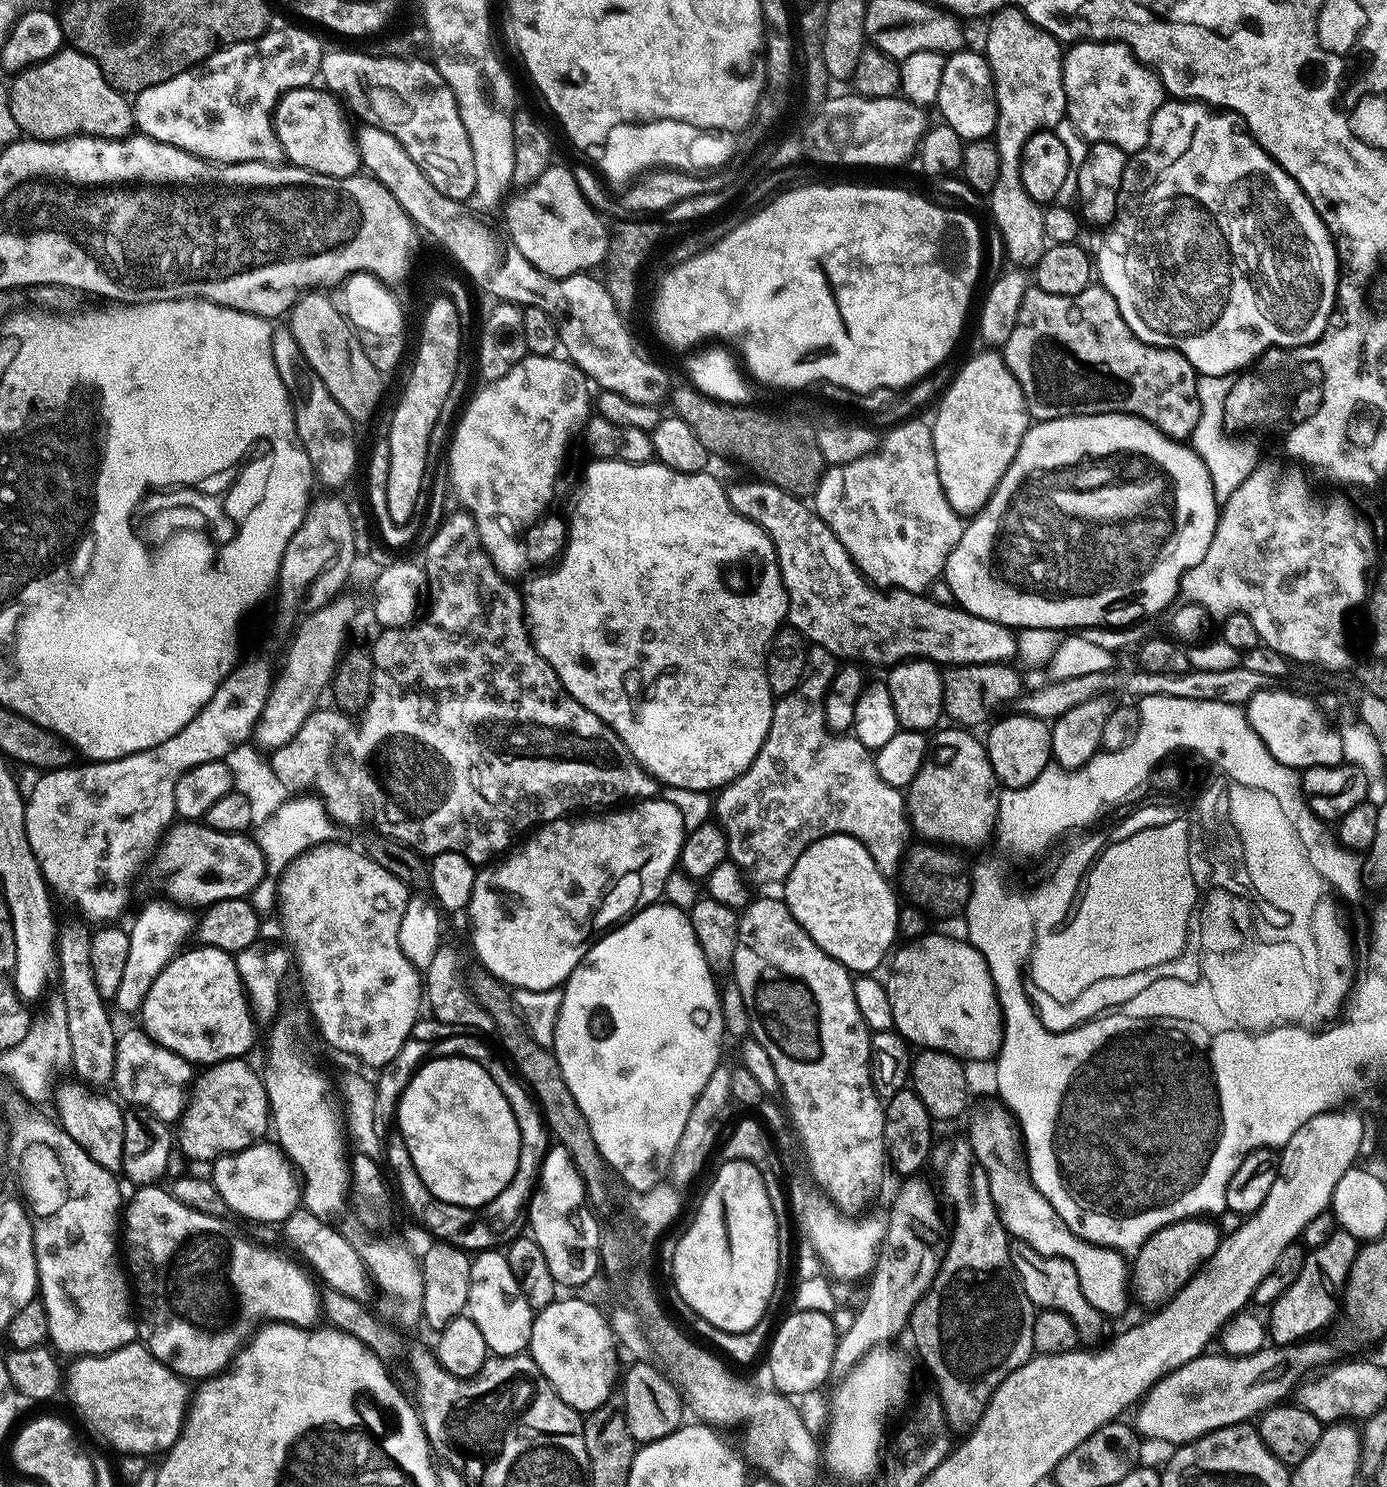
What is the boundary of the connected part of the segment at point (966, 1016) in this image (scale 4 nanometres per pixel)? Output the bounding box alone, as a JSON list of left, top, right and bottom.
[886,935,1004,1062]

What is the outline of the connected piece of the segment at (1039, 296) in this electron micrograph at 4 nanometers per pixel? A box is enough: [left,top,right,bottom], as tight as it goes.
[1002,286,1200,442]

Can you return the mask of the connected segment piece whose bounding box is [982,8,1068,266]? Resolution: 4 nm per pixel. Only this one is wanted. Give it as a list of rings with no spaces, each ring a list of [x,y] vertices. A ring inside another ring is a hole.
[[[1001,8],[999,12],[995,13],[991,17],[990,23],[992,25],[988,28],[988,37],[984,40],[982,45],[982,51],[988,58],[988,65],[992,71],[992,77],[994,78],[994,86],[996,87],[996,105],[998,106],[998,122],[996,123],[996,131],[994,133],[994,139],[996,142],[996,149],[998,150],[998,158],[1000,159],[1000,165],[998,166],[998,182],[994,182],[994,190],[987,193],[986,196],[986,208],[992,211],[992,220],[996,223],[996,228],[1000,231],[1000,240],[1004,243],[1004,252],[1013,260],[1013,265],[1016,266],[1035,266],[1040,260],[1040,256],[1044,253],[1046,247],[1046,237],[1044,234],[1044,214],[1045,209],[1038,202],[1034,202],[1034,198],[1030,198],[1030,194],[1026,194],[1026,190],[1022,186],[1022,170],[1020,169],[1020,159],[1022,158],[1022,150],[1024,144],[1030,142],[1030,138],[1035,132],[1047,132],[1054,130],[1060,125],[1060,121],[1065,119],[1068,107],[1066,106],[1066,90],[1064,89],[1064,57],[1062,55],[1061,41],[1056,40],[1050,35],[1049,32],[1044,32],[1034,22],[1030,22],[1027,16],[1020,11],[1019,8]]]

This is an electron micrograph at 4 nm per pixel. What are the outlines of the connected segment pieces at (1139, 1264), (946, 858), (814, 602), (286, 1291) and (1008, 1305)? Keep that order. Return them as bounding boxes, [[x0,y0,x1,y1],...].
[[1130,1218,1222,1306],[902,842,972,917],[727,478,1017,666],[122,1186,322,1382],[908,1139,1038,1430]]

